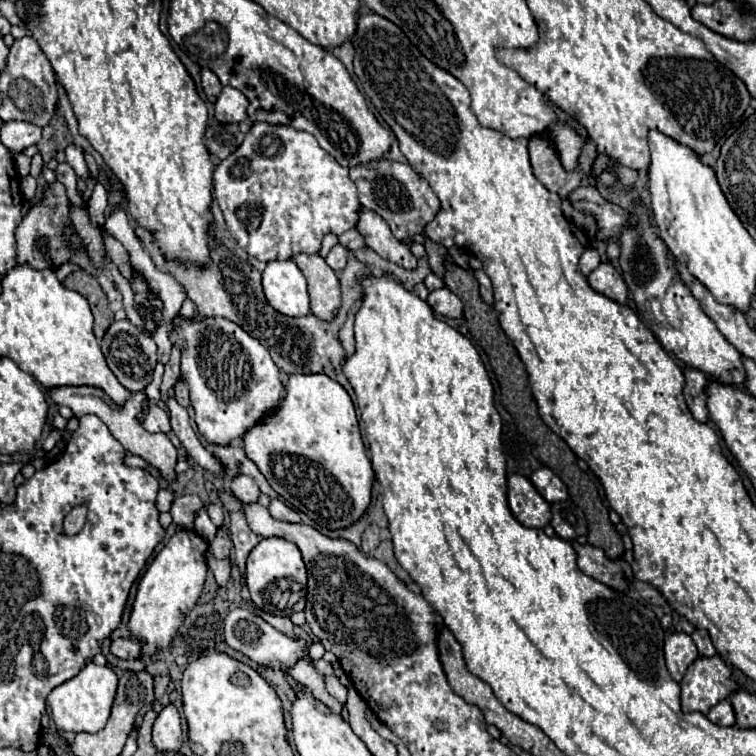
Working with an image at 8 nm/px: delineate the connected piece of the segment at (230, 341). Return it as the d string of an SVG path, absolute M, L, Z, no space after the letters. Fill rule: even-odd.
M176 317L170 339L182 349L182 379L190 389L190 403L196 411L194 421L198 425L198 431L208 443L226 447L234 439L242 439L246 431L266 421L270 411L278 409L278 405L282 403L286 389L282 385L278 367L272 363L268 349L262 347L260 341L252 339L244 329L236 327L236 323L216 317L200 321L182 321L180 317Z

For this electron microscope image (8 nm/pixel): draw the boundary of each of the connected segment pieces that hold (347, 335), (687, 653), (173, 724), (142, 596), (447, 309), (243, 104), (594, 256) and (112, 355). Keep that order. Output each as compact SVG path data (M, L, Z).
M348 315L346 323L344 323L344 325L342 325L342 329L338 331L338 339L340 339L340 343L342 343L342 347L344 347L344 351L346 351L348 355L352 355L352 351L354 351L354 333L352 333L352 321L354 321L354 315Z
M680 632L669 634L664 641L664 659L672 679L680 683L688 665L692 665L698 659L698 651L690 635Z
M166 705L154 721L152 743L156 751L178 751L182 745L180 715L174 705Z
M178 531L170 537L170 541L142 575L128 621L128 631L144 645L140 647L142 657L152 657L160 649L166 649L172 643L184 617L194 609L206 579L206 549L208 543L194 531Z
M446 287L432 291L426 301L434 309L434 313L438 313L438 315L452 317L452 319L460 319L462 317L462 301Z
M224 87L214 105L214 117L220 123L240 123L246 119L248 99L234 87Z
M586 249L584 255L580 257L580 271L588 277L596 267L600 265L600 255L596 249Z
M122 319L122 321L114 321L108 327L106 335L102 337L100 347L102 347L102 353L106 357L110 371L116 375L116 379L128 391L138 393L138 391L144 391L150 385L152 373L154 373L154 367L156 367L156 343L152 341L150 335L144 335L128 319Z

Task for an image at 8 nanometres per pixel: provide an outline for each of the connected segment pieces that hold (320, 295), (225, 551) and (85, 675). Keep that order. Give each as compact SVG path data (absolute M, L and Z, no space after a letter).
M300 253L292 257L308 283L310 309L320 319L332 319L340 307L340 283L320 255Z
M218 529L216 539L210 543L210 551L214 553L216 559L230 557L230 553L232 553L232 539L230 539L230 535L224 529Z
M88 663L74 679L58 685L48 695L52 721L60 731L98 733L108 721L110 707L116 695L116 683L118 683L118 677L110 667L98 667L94 663Z

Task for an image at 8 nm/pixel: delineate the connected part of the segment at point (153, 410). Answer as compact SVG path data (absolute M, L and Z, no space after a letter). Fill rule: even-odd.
M150 403L150 411L144 417L142 427L150 433L170 433L170 429L172 429L168 413L160 405L154 405L154 403Z

